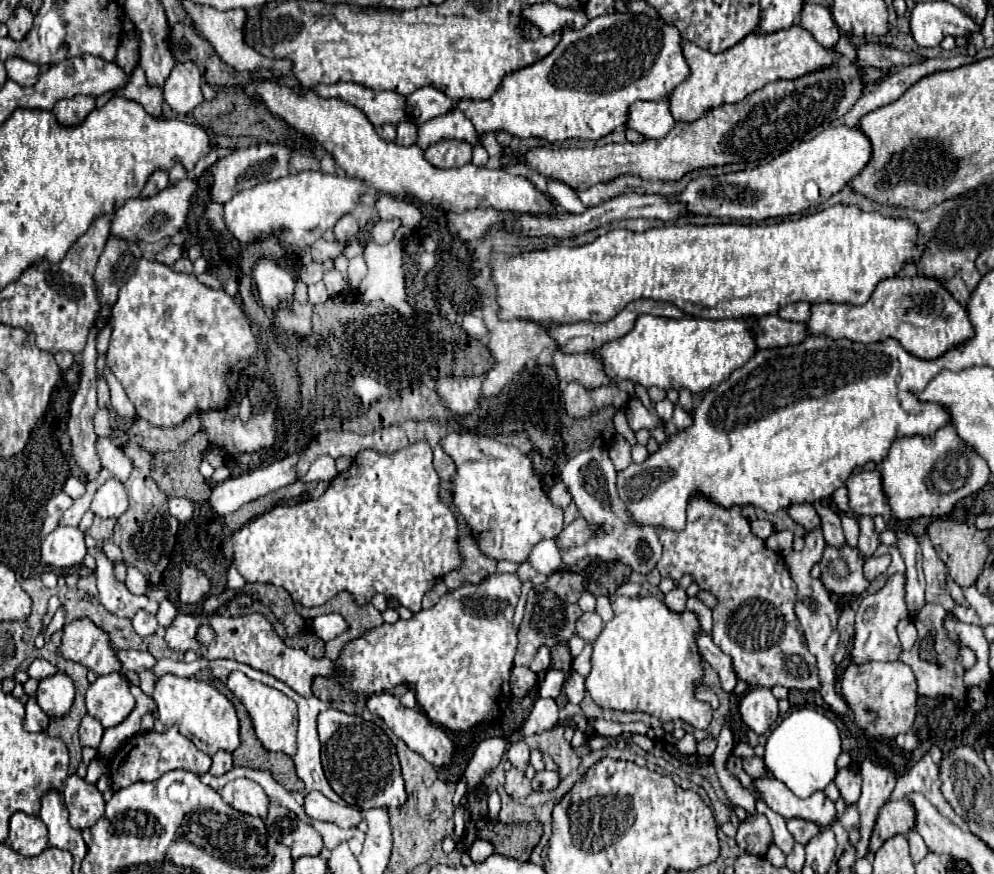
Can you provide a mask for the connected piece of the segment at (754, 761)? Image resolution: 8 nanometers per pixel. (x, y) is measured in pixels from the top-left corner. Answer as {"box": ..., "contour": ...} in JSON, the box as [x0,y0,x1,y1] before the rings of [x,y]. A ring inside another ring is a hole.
{"box":[742,756,768,778],"contour":[[[758,756],[744,758],[744,760],[742,760],[742,766],[744,766],[744,772],[746,772],[748,776],[752,776],[752,778],[764,778],[764,776],[768,774],[764,760],[758,758]]]}

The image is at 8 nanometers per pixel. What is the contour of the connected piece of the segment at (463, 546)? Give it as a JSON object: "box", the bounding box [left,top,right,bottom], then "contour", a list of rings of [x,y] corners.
{"box":[444,520,496,590],"contour":[[[462,520],[462,530],[460,530],[460,556],[464,558],[464,566],[460,566],[460,570],[452,570],[452,574],[444,574],[444,582],[450,590],[454,590],[466,582],[478,584],[488,574],[496,571],[496,560],[486,558],[478,550],[476,540],[472,538],[464,520]]]}

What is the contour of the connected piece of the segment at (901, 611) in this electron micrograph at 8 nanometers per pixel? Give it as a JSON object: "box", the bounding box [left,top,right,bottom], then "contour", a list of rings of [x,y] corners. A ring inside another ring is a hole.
{"box":[852,574,908,662],"contour":[[[892,574],[884,588],[874,594],[868,594],[858,612],[856,612],[856,634],[852,644],[852,660],[854,662],[868,662],[868,660],[898,660],[902,646],[896,634],[896,626],[902,618],[908,616],[906,602],[904,602],[904,574]]]}

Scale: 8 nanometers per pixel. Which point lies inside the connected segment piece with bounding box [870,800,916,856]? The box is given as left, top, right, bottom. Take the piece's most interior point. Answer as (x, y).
(897, 817)

